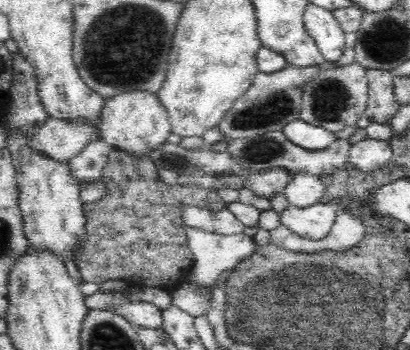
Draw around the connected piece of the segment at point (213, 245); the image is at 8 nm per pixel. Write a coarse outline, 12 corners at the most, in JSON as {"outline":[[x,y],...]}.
{"outline":[[183,226],[193,256],[187,285],[209,291],[221,271],[258,249],[244,233]]}

